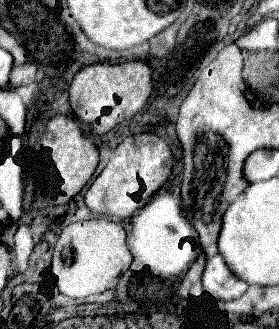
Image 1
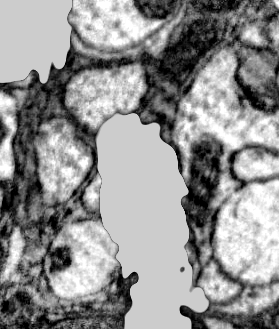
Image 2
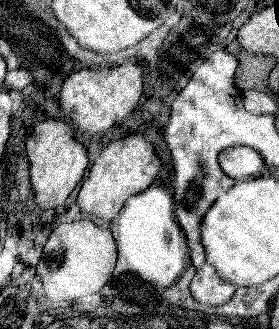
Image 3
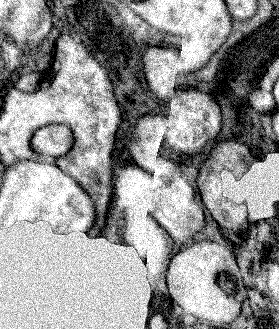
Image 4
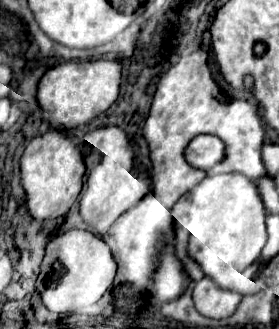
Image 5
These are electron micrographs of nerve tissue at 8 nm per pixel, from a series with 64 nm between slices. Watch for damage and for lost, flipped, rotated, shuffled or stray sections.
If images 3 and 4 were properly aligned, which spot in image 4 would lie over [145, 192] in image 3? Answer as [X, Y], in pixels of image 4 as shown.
[135, 172]

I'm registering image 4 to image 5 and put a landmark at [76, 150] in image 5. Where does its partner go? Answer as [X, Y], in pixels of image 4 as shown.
[212, 162]

